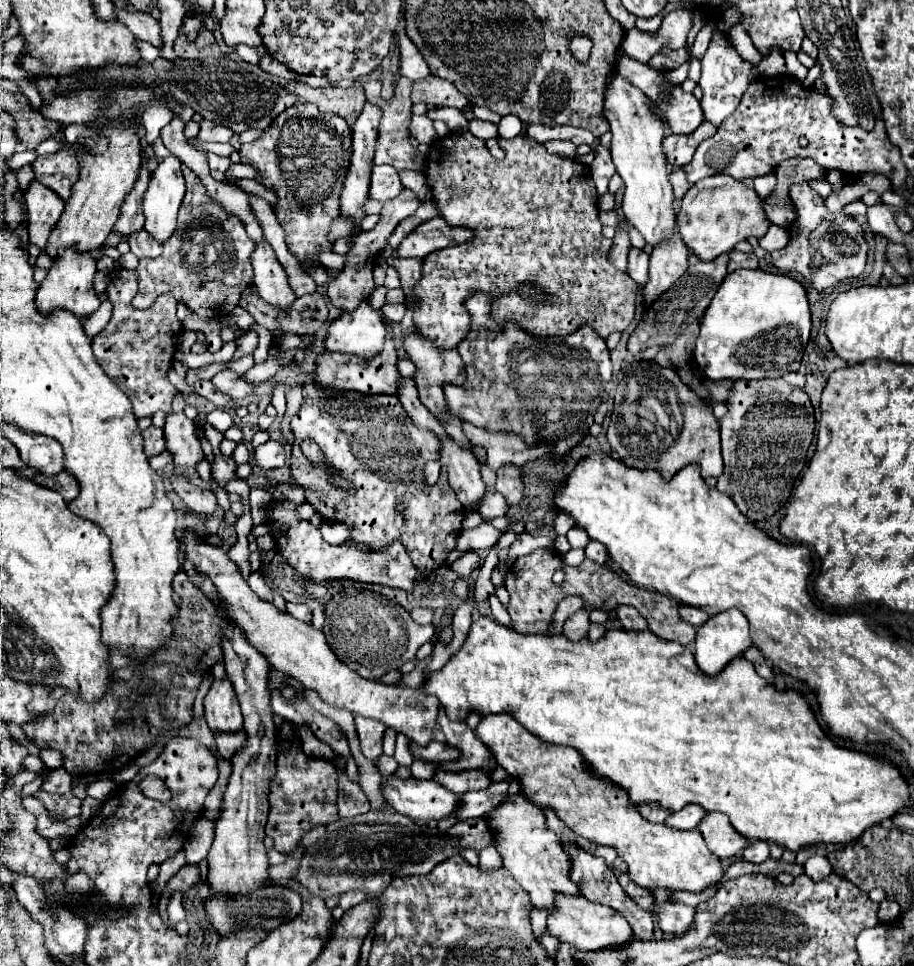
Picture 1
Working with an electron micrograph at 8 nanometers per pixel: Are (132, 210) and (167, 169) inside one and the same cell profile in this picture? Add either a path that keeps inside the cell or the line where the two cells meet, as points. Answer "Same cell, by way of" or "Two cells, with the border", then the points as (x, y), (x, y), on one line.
Two cells, with the border (144, 228), (145, 216), (143, 213), (142, 204), (146, 190), (148, 189), (149, 181), (151, 180), (151, 176)

